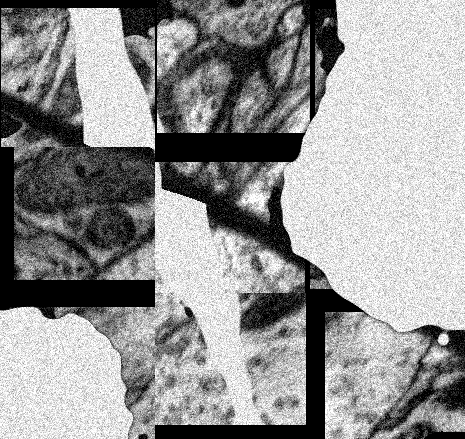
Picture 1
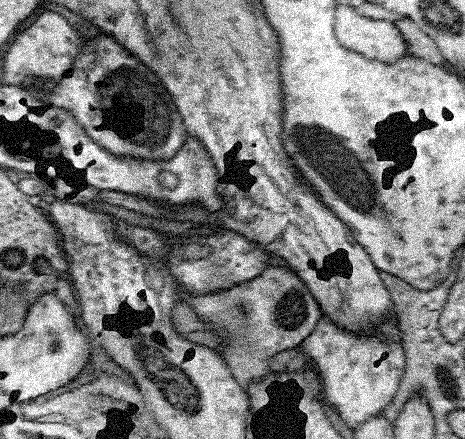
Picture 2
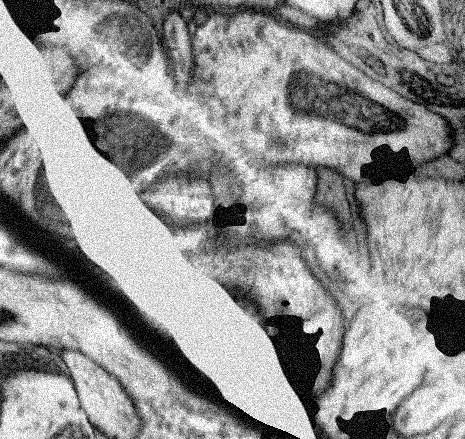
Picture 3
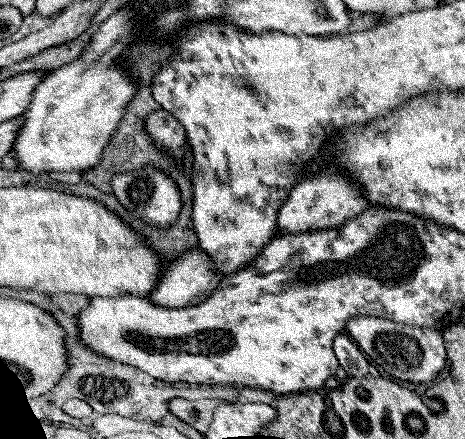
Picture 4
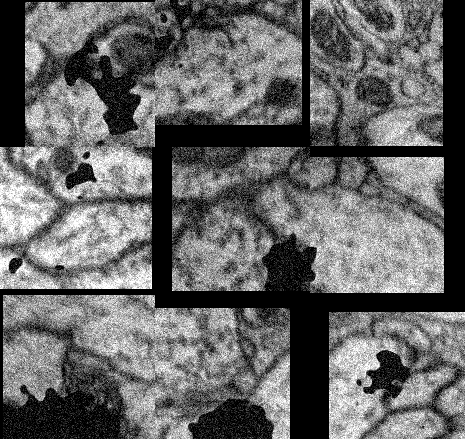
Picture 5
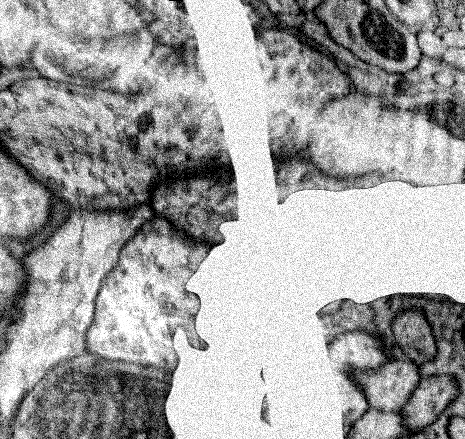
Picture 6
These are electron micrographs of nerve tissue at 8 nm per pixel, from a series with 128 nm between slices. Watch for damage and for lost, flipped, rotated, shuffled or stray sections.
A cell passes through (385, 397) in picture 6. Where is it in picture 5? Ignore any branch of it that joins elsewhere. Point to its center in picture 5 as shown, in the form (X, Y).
(420, 389)

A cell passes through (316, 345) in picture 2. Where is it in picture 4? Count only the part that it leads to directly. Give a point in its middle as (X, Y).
(77, 99)

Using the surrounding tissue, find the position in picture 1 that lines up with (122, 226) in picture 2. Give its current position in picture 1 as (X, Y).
(262, 115)

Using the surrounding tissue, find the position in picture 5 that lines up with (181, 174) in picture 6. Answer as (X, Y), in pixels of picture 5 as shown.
(219, 166)

